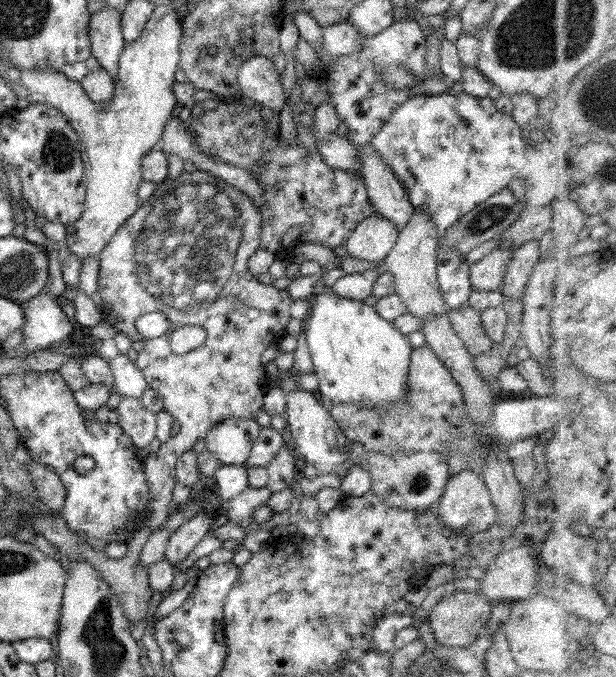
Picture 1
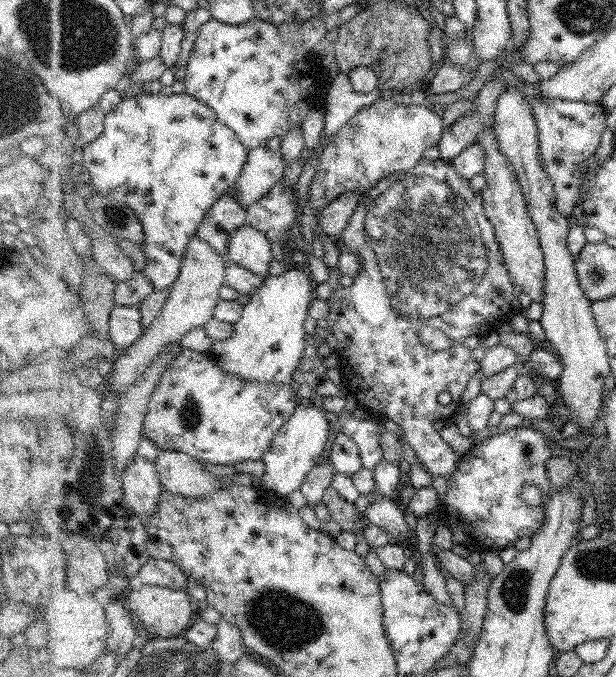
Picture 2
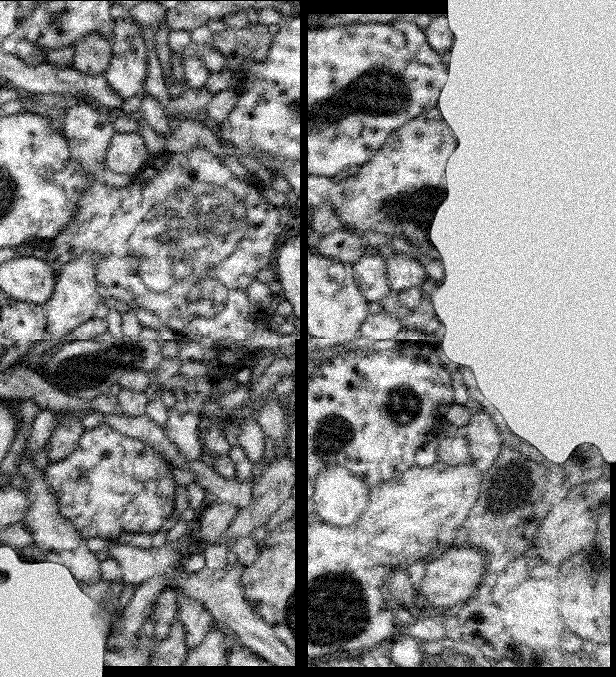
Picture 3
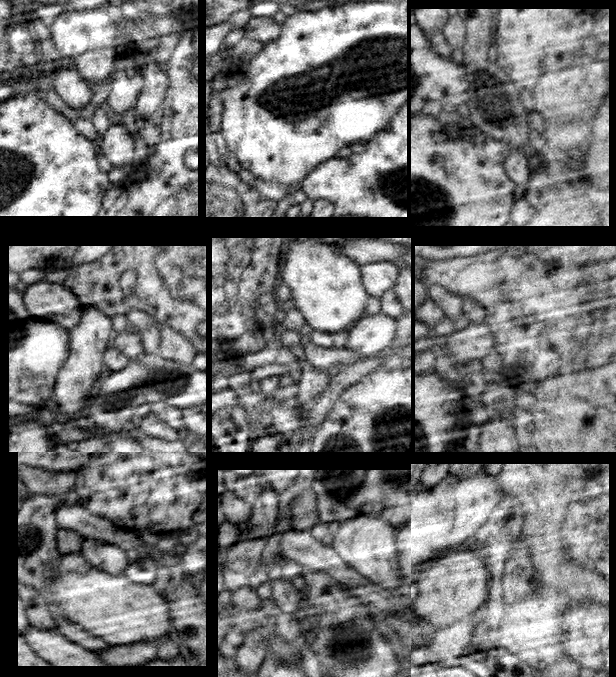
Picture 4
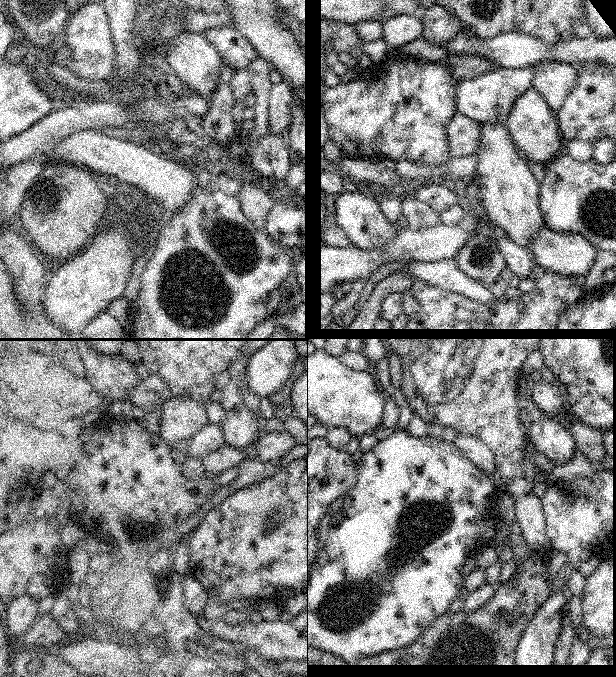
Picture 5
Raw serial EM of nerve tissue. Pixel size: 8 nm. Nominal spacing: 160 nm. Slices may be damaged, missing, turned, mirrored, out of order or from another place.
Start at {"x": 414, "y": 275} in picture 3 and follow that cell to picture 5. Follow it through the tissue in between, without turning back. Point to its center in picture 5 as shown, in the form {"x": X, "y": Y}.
{"x": 240, "y": 426}

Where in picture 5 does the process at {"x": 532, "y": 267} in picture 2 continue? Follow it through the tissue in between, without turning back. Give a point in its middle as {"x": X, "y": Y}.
{"x": 510, "y": 191}

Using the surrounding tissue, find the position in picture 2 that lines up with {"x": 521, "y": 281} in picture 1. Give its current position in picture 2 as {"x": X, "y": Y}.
{"x": 94, "y": 281}

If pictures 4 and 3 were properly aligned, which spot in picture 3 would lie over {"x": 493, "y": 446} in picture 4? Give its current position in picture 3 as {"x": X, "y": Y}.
{"x": 483, "y": 415}

